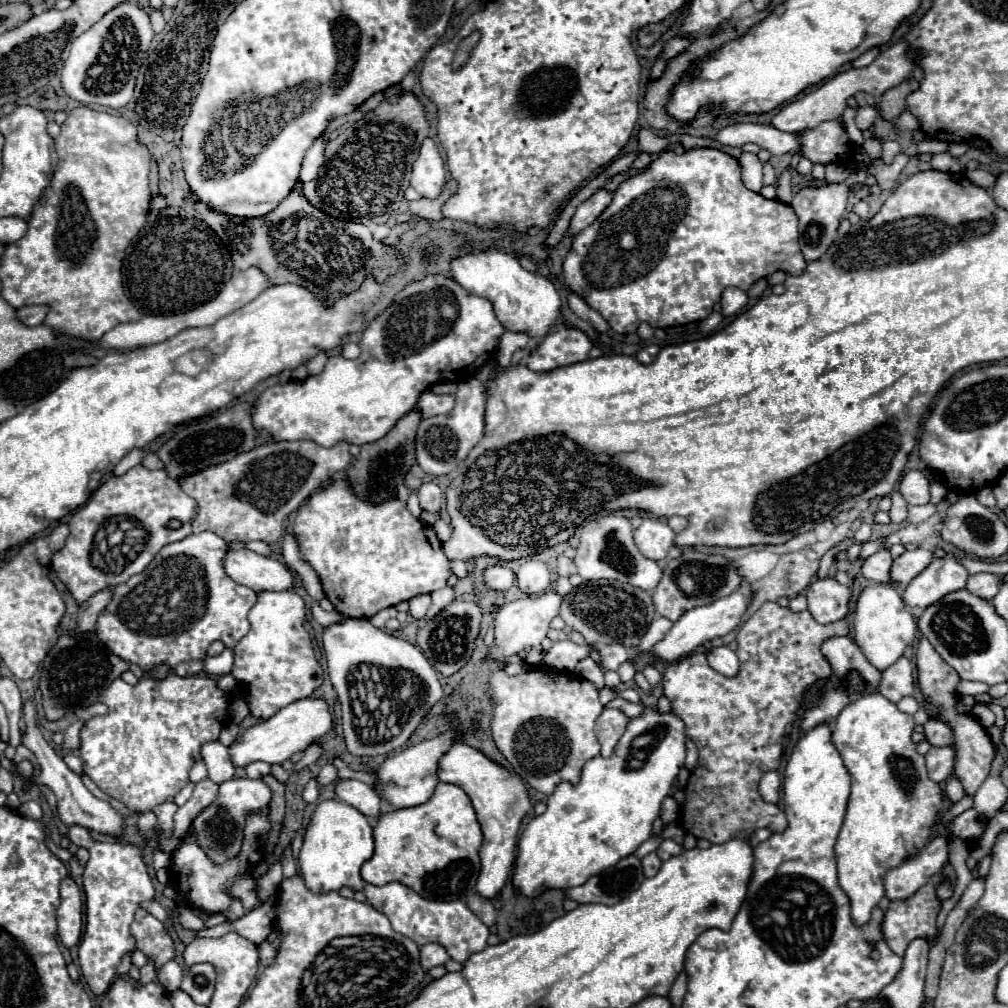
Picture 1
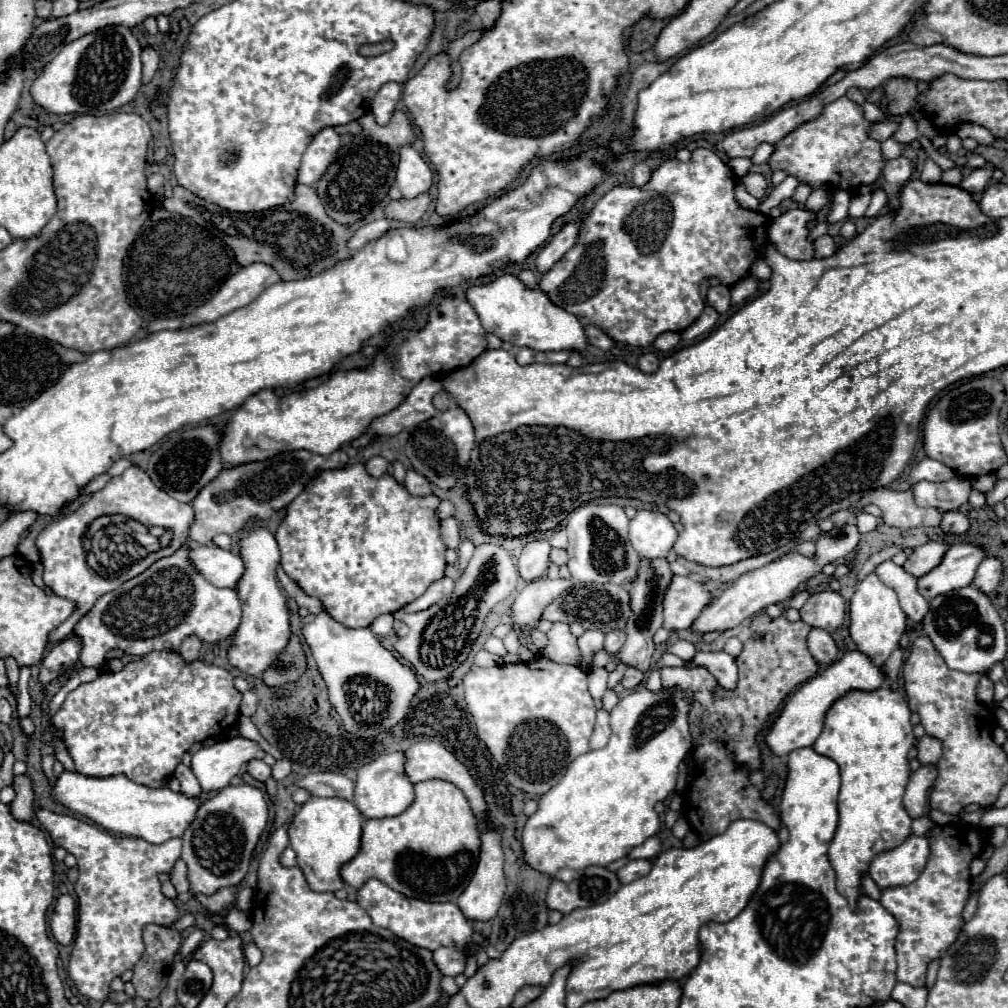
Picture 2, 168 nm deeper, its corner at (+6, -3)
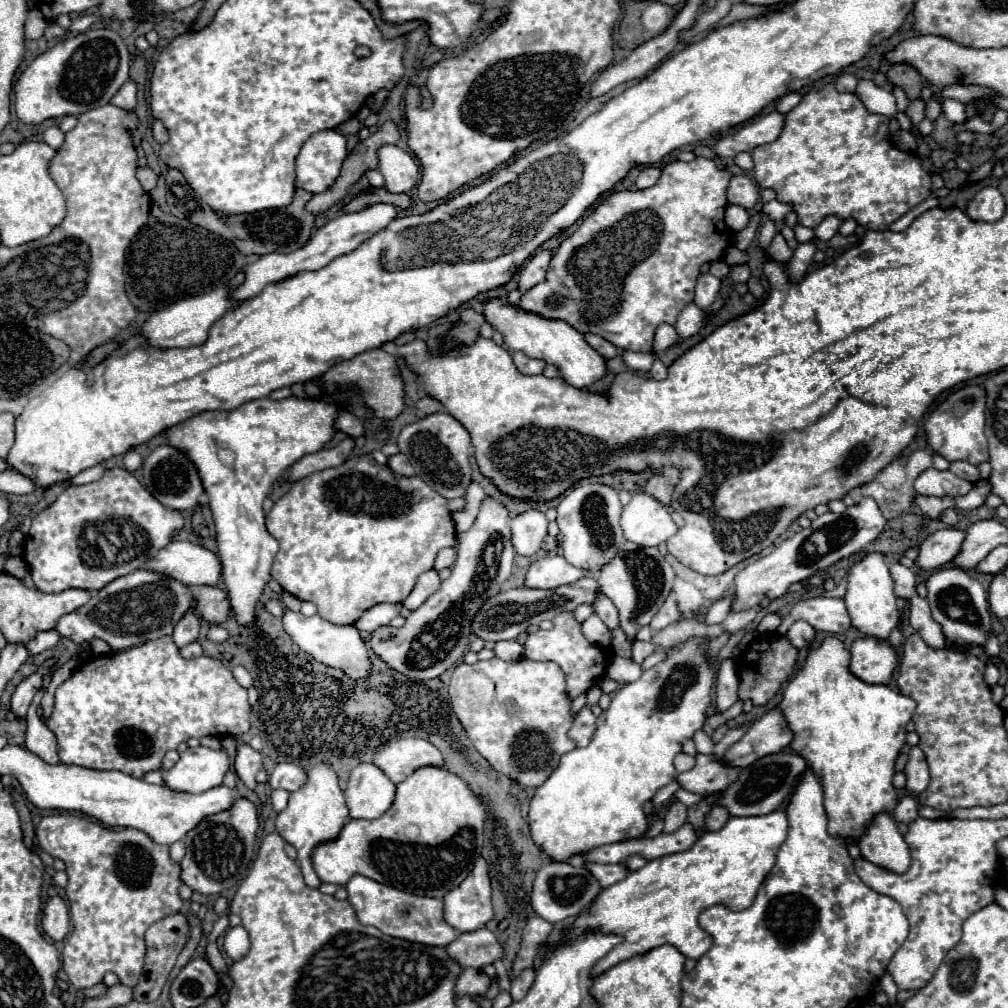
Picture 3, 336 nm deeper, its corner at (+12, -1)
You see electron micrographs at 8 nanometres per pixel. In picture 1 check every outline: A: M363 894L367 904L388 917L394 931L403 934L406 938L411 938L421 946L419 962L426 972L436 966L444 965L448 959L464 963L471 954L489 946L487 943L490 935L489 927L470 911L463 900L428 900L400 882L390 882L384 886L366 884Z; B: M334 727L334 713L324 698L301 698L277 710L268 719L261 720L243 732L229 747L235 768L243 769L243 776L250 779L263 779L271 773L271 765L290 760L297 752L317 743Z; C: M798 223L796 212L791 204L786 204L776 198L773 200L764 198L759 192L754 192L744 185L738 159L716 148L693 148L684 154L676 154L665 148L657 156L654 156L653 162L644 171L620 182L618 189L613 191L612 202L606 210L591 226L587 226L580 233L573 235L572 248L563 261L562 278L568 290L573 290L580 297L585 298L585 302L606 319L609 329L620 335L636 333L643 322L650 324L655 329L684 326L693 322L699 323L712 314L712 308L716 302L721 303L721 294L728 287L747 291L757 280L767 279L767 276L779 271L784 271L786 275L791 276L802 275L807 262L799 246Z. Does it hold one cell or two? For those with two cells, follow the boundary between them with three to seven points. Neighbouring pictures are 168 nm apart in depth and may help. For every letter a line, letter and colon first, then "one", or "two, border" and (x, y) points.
A: two, border (421, 946), (424, 943), (439, 943), (446, 950), (449, 958)
B: two, border (270, 765), (265, 761), (257, 760), (251, 761), (242, 768)
C: one

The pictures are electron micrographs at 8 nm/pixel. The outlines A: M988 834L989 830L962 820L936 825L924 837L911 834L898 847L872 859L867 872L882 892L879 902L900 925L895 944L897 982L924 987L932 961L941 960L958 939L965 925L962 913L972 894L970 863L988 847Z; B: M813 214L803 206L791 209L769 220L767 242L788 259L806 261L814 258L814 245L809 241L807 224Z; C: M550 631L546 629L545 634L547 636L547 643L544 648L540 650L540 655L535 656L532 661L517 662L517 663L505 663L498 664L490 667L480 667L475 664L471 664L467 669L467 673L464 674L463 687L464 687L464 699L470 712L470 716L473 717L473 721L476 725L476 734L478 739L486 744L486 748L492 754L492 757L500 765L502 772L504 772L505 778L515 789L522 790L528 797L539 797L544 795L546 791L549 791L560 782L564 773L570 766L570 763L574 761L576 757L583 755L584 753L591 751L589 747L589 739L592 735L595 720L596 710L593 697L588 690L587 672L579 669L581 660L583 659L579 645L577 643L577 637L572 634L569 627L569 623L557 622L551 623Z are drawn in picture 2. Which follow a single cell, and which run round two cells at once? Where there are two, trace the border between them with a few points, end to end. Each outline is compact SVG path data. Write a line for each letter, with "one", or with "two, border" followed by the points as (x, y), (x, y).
A: two, border (925, 835), (929, 845), (929, 854), (917, 877), (908, 884), (886, 886), (880, 889)
B: one
C: two, border (540, 655), (556, 662), (572, 664), (578, 667)

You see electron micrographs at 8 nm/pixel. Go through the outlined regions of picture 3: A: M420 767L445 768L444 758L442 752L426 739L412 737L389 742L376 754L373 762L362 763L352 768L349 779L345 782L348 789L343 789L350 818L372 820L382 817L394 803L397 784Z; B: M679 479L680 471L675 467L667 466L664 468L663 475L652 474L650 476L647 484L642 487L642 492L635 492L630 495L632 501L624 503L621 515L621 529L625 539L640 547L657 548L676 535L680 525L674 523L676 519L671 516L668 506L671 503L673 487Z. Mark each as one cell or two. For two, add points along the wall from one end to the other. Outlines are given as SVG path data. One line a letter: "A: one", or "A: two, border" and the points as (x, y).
A: two, border (372, 762), (384, 773), (396, 784)
B: two, border (642, 491), (651, 494), (667, 507)

